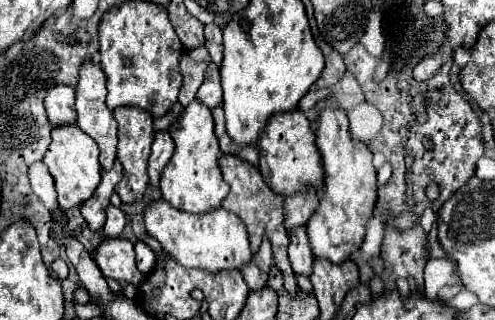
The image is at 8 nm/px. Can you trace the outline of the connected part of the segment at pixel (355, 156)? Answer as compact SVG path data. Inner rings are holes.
M325 108L319 114L317 148L323 156L325 186L319 198L319 208L307 224L307 236L315 258L331 260L333 264L343 264L357 252L365 238L365 228L369 218L373 218L373 208L377 202L377 170L373 168L373 154L367 146L357 144L349 136L349 120L343 110Z

